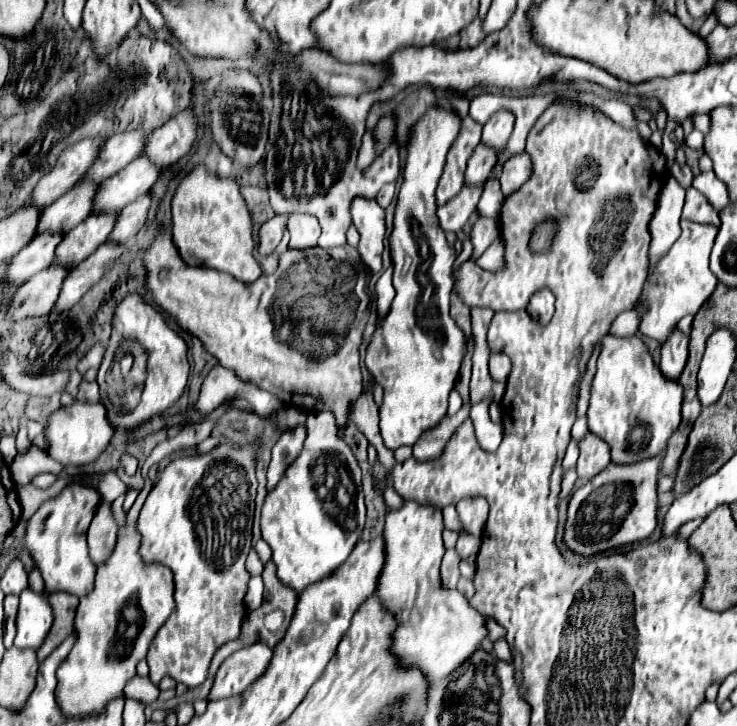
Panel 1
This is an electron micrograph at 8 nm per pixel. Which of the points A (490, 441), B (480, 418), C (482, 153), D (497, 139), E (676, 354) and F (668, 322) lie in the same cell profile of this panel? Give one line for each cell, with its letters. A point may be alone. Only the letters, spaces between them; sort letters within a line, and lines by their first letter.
A B
C
D
E
F

